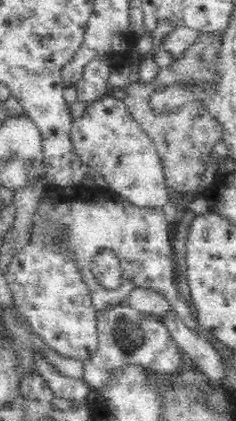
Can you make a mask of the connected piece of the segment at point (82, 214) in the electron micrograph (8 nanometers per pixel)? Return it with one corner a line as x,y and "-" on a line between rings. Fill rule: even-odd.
78,185
74,186
74,189
70,187
68,191
72,195
62,195
64,199
58,203
58,220
62,221
63,231
70,233
70,242
78,248
78,263
81,264
82,274
86,277
97,319
100,319
105,311
112,310
114,306
124,302
130,291
136,287
149,288
160,293
169,307
177,311
178,317
190,331
216,351
218,347
214,345
215,341
210,340
204,331
200,331
198,323
194,321
194,312
190,310
188,302
180,295
176,285
170,229
162,208
137,207
113,191
104,193
96,187
85,188
-
100,250
110,250
119,259
123,280
118,289
105,289
92,273
92,259

